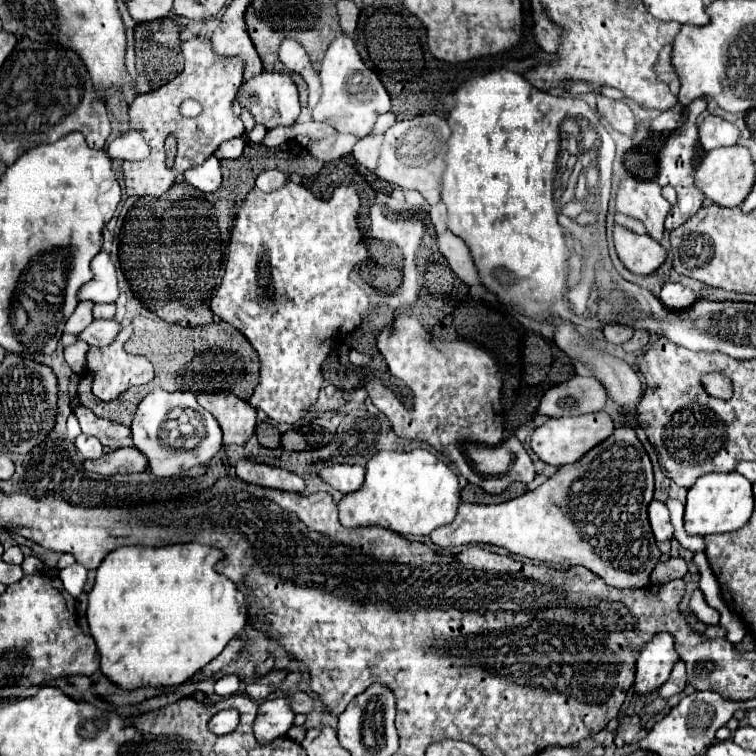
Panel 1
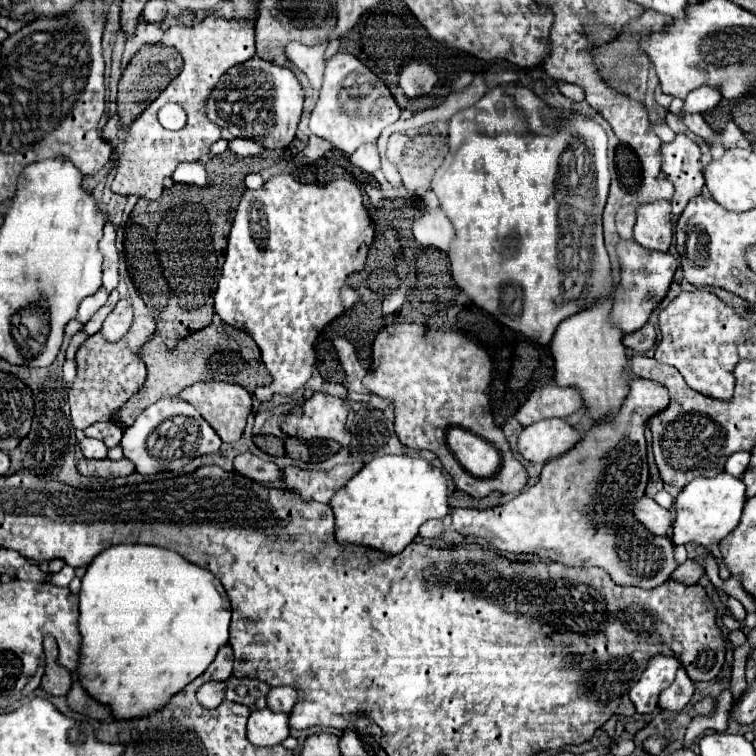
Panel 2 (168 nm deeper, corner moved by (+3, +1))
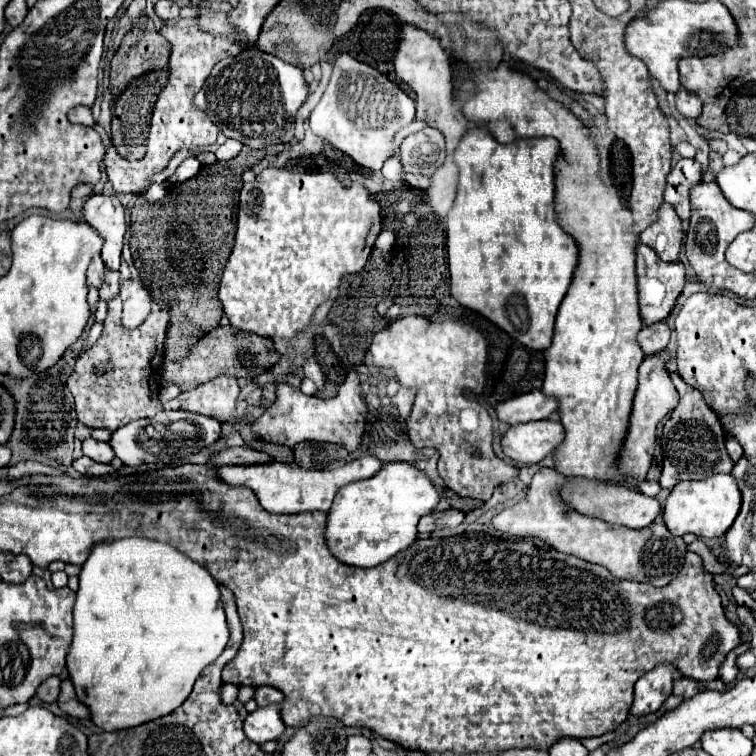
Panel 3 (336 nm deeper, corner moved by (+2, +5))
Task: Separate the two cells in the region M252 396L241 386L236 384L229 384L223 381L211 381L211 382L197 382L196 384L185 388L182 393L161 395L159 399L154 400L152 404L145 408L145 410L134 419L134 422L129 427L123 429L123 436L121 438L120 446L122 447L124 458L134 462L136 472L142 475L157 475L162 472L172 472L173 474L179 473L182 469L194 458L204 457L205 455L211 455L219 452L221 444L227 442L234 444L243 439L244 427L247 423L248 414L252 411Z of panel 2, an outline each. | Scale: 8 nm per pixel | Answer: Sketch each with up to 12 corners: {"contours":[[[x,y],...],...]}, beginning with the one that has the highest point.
{"contours":[[[223,381],[197,382],[181,395],[222,443],[243,439],[252,396]],[[181,393],[123,429],[136,472],[179,473],[222,439]]]}

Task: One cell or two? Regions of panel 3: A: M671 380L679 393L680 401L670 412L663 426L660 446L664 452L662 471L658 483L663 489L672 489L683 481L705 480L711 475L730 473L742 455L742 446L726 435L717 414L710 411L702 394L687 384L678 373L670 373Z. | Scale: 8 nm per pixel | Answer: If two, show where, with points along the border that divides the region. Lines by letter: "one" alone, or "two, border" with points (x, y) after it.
A: two, border (726, 435), (723, 445), (734, 462)

